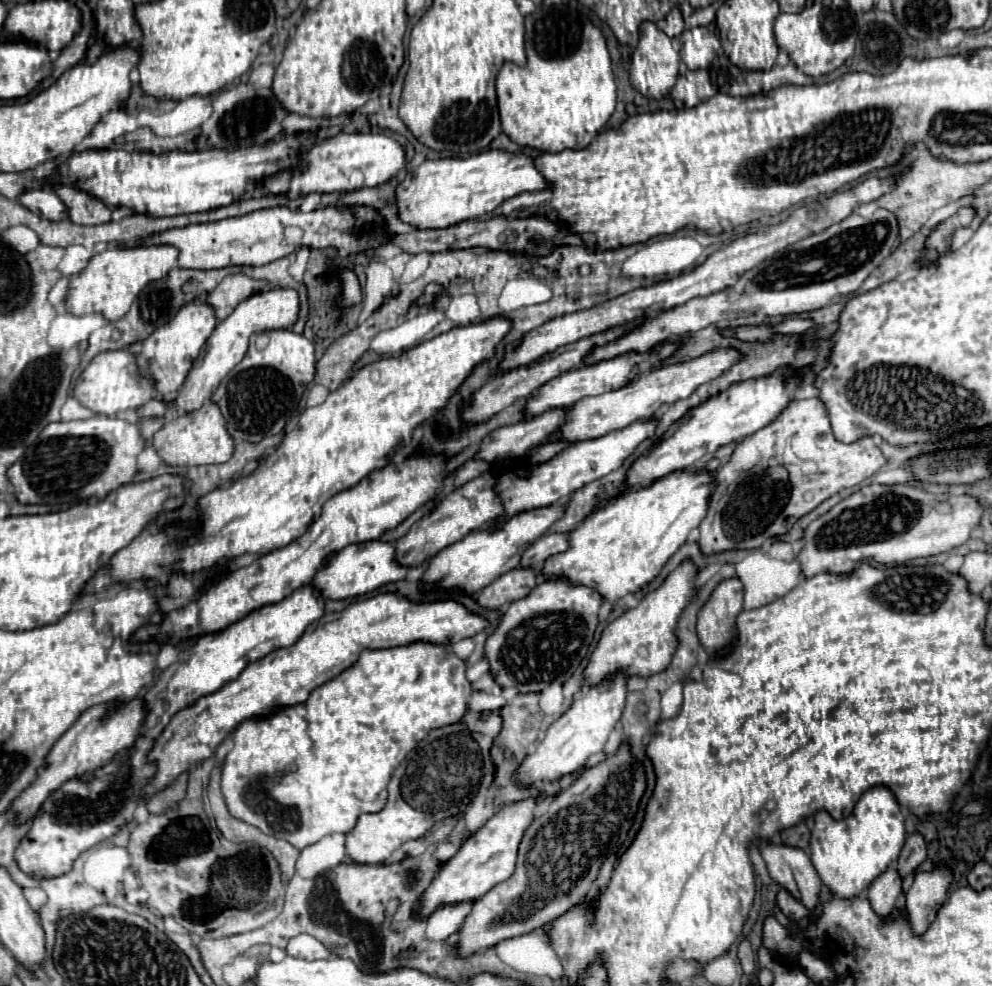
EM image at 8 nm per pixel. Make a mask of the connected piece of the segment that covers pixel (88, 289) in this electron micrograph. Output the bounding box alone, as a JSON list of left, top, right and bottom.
[67,245,179,321]

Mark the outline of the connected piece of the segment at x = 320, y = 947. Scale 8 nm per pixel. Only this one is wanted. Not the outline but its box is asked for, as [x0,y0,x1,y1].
[287,935,335,961]

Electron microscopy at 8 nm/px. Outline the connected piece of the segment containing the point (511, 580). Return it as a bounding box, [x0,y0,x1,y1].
[477,567,539,609]

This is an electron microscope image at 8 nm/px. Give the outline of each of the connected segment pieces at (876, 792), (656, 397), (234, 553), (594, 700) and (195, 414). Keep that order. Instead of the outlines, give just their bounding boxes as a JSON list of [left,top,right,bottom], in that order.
[[811,785,905,897],[555,347,741,443],[87,317,511,593],[517,673,627,785],[153,403,233,465]]

